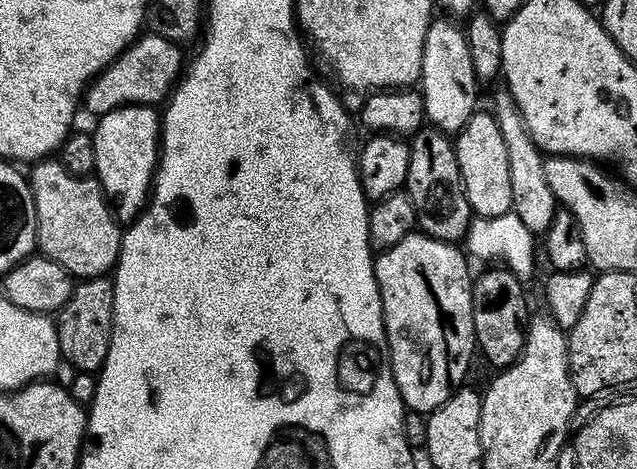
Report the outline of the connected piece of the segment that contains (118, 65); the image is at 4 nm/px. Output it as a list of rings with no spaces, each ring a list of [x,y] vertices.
[[[144,32],[137,37],[132,45],[127,46],[106,69],[101,70],[91,82],[88,89],[84,91],[82,99],[83,109],[88,109],[92,116],[109,114],[117,106],[151,106],[155,107],[156,102],[163,103],[171,95],[175,85],[182,77],[182,67],[186,58],[180,55],[181,47],[175,42],[166,40],[162,36],[151,32]]]

